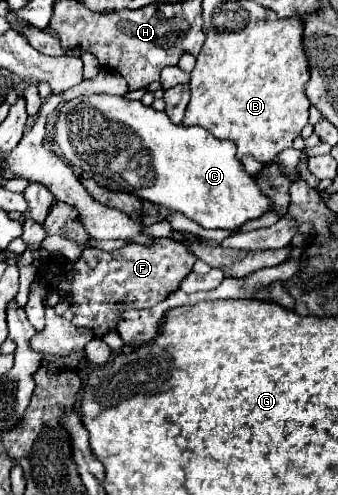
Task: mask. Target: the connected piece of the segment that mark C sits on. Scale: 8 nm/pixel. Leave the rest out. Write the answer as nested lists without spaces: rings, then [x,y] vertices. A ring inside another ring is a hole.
[[[90,95],[62,103],[54,127],[54,145],[76,171],[94,179],[98,185],[180,211],[204,229],[228,229],[234,233],[244,223],[274,211],[274,203],[270,203],[254,177],[236,159],[236,145],[232,141],[220,141],[202,127],[172,125],[164,111],[154,111],[140,101],[128,101],[120,95]]]

